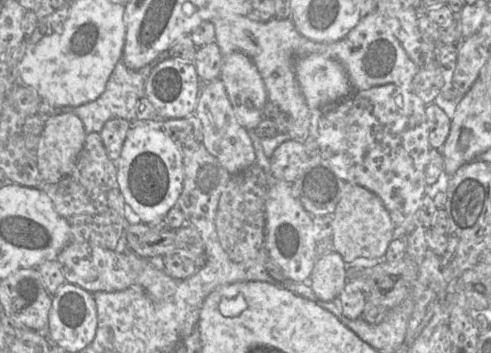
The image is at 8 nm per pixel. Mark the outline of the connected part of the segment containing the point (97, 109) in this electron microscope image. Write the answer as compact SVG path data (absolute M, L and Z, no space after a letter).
M168 50L160 53L151 63L138 69L132 70L123 62L123 58L115 66L104 92L94 101L76 107L61 108L62 113L71 112L77 115L83 122L83 117L88 117L93 125L93 132L100 133L105 123L113 118L123 118L128 121L134 119L137 106L145 95L145 85L152 70L170 57Z

